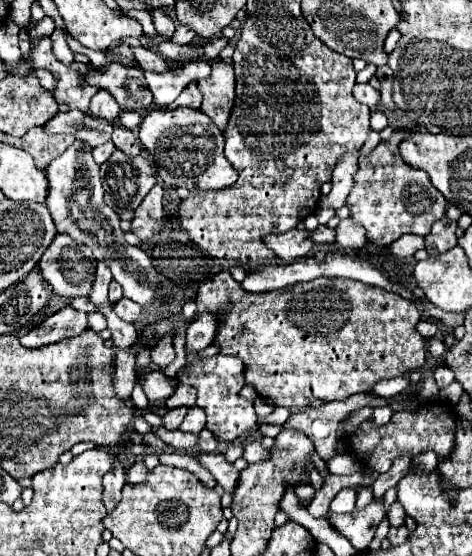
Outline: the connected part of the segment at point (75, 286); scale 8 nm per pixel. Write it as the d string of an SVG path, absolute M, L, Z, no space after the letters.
M58 233L52 245L44 251L44 257L40 259L40 267L44 273L44 279L52 285L56 295L62 297L88 297L92 291L94 275L96 275L96 259L92 257L92 251L86 245L78 245L72 241L72 237Z

